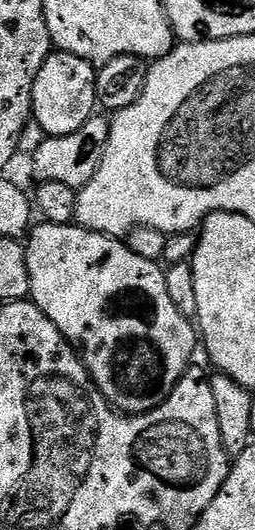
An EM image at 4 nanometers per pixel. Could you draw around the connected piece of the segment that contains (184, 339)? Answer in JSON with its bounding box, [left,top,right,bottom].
[25,221,199,416]

